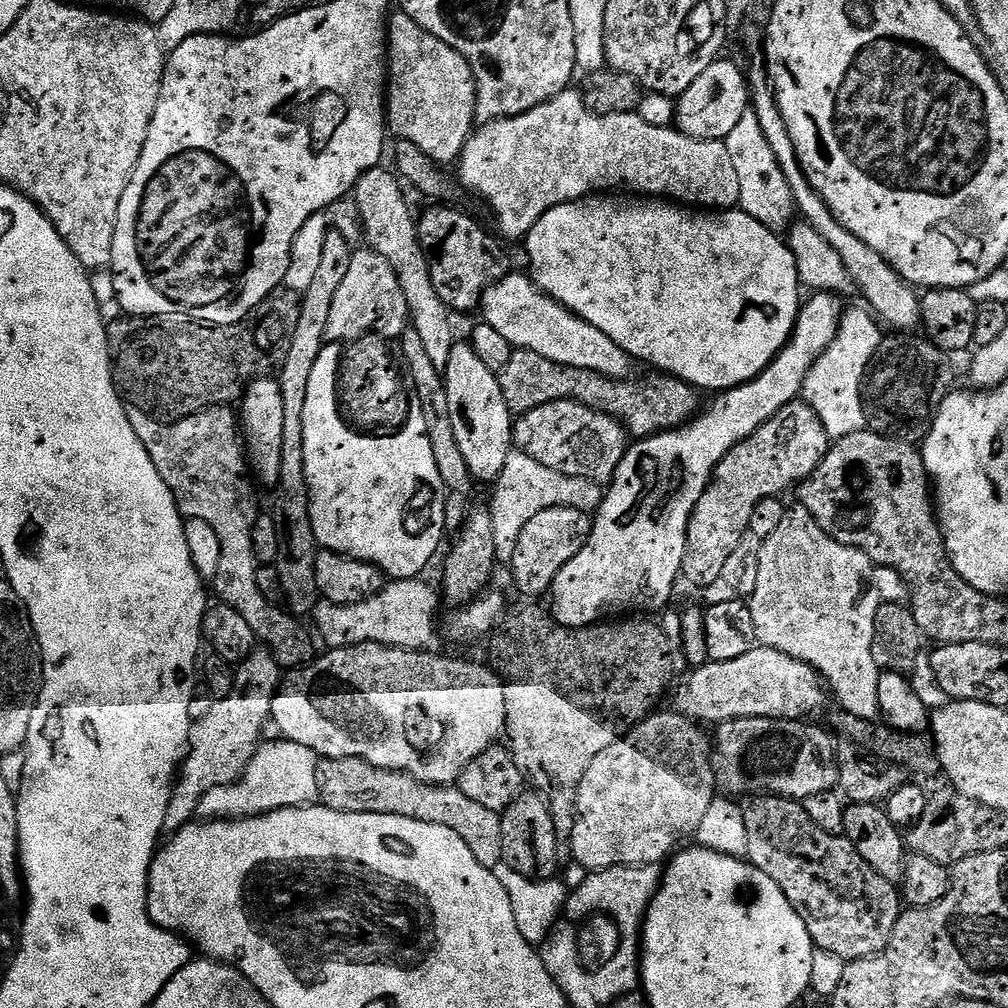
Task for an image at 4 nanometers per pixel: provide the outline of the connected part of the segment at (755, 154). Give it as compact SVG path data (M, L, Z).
M749 110L746 114L742 114L738 126L730 130L730 134L723 142L726 150L730 150L730 158L734 158L734 170L738 170L739 211L750 214L750 218L762 222L773 230L781 230L780 228L786 227L792 219L797 219L798 207L791 182L779 165L779 158L755 111Z

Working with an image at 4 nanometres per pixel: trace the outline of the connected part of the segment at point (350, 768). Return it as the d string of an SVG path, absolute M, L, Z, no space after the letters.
M362 757L321 759L318 770L319 803L325 808L343 812L369 812L370 814L398 814L434 826L453 828L474 850L482 866L495 869L505 859L502 838L501 813L486 810L486 806L466 798L459 787L427 784L405 772L391 772L379 768Z

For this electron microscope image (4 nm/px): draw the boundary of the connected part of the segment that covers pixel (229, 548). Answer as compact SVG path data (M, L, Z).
M217 406L204 408L198 414L190 414L181 420L161 422L153 416L148 416L146 410L129 407L128 417L130 418L130 426L134 426L134 434L138 434L142 446L146 446L154 466L158 466L166 486L171 490L172 497L176 499L181 516L206 518L206 522L210 522L210 526L214 526L214 534L218 534L218 542L222 542L220 574L214 584L217 594L220 595L219 599L234 610L238 610L238 614L242 614L242 618L246 618L250 630L254 630L257 641L262 642L263 647L271 652L273 658L280 663L281 669L295 670L306 664L311 664L317 655L317 641L314 639L313 633L311 631L308 633L300 625L303 623L291 611L285 610L283 607L280 609L280 606L269 602L266 594L262 594L262 590L258 590L258 570L262 565L256 555L252 531L256 520L262 515L262 508L260 508L259 498L256 497L258 484L250 471L250 457L242 439L242 428L238 423L237 413L231 407Z

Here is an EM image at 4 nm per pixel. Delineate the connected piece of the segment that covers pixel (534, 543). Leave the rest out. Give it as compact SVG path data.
M551 508L531 518L517 540L517 549L510 561L517 590L524 596L551 593L558 570L562 570L562 566L582 550L582 546L586 546L592 534L592 522L593 517L580 508Z

